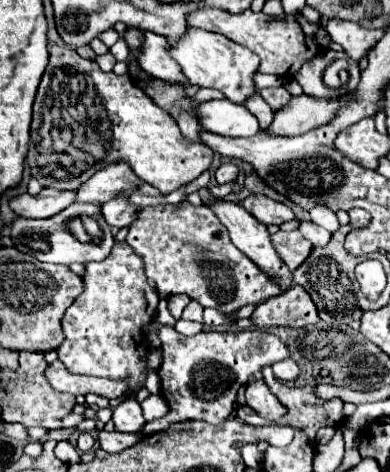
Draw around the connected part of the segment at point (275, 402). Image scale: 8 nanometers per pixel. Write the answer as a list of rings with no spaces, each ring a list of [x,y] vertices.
[[[263,379],[251,381],[251,383],[247,385],[245,397],[247,397],[247,405],[249,405],[255,413],[259,413],[263,419],[279,421],[279,419],[285,417],[285,413],[287,413],[287,409],[281,407],[279,399],[269,391],[269,387],[265,385]]]

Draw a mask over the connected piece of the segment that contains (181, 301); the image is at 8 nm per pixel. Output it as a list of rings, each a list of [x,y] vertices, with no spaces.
[[[171,295],[171,297],[167,299],[167,305],[169,305],[171,315],[173,315],[175,319],[181,319],[181,313],[183,313],[183,309],[187,307],[189,301],[191,301],[191,299],[189,299],[187,295]]]

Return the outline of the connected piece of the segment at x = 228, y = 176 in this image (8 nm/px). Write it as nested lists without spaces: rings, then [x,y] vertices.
[[[227,163],[227,165],[221,165],[221,167],[216,170],[215,178],[219,185],[223,185],[235,181],[235,179],[237,179],[237,173],[239,173],[237,167],[231,165],[231,163]]]

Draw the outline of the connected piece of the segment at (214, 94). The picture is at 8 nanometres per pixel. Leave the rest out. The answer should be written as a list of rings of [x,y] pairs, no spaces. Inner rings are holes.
[[[199,89],[197,95],[193,97],[193,103],[203,103],[203,101],[211,101],[211,99],[223,99],[223,93],[217,89]]]

